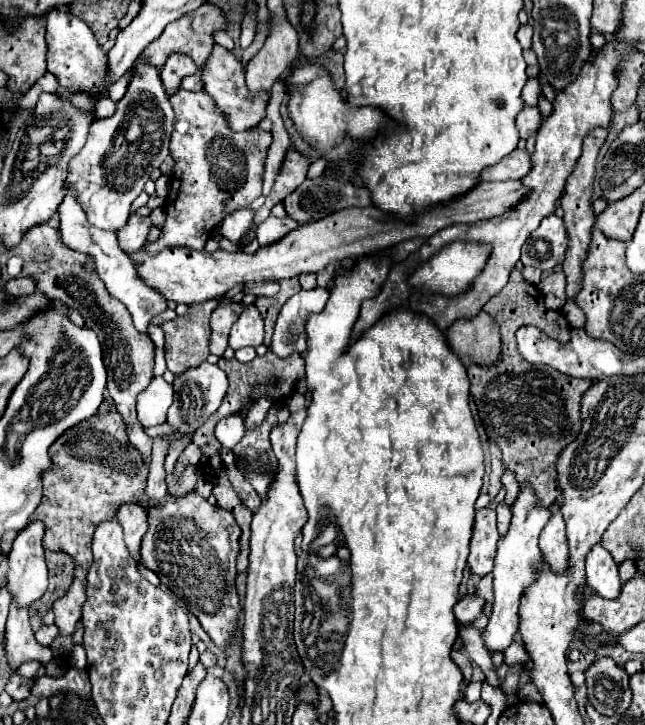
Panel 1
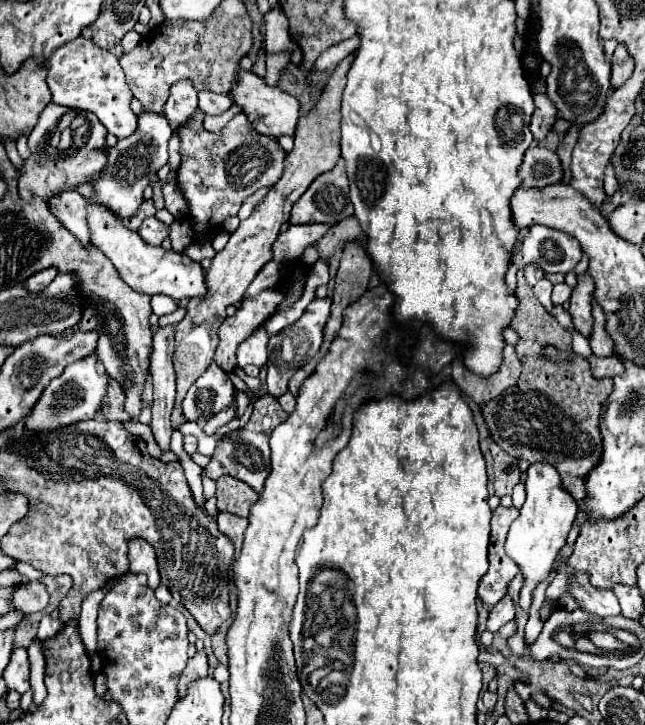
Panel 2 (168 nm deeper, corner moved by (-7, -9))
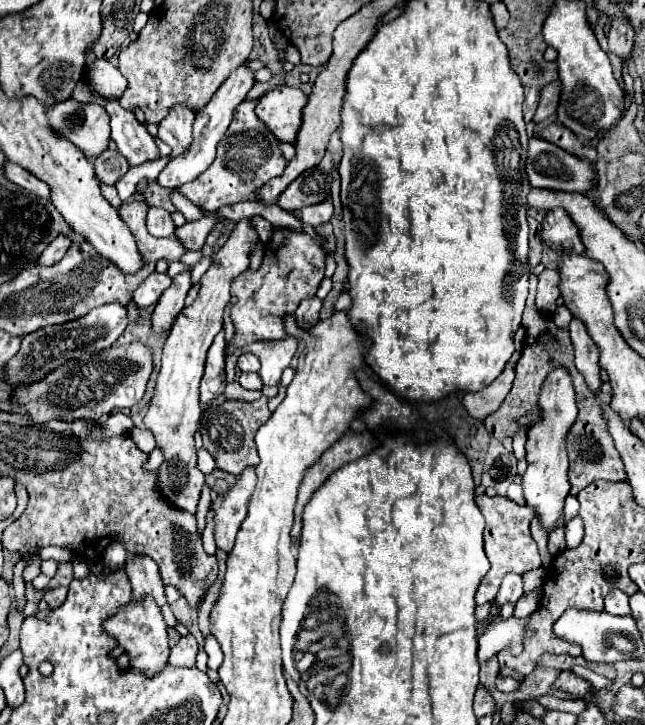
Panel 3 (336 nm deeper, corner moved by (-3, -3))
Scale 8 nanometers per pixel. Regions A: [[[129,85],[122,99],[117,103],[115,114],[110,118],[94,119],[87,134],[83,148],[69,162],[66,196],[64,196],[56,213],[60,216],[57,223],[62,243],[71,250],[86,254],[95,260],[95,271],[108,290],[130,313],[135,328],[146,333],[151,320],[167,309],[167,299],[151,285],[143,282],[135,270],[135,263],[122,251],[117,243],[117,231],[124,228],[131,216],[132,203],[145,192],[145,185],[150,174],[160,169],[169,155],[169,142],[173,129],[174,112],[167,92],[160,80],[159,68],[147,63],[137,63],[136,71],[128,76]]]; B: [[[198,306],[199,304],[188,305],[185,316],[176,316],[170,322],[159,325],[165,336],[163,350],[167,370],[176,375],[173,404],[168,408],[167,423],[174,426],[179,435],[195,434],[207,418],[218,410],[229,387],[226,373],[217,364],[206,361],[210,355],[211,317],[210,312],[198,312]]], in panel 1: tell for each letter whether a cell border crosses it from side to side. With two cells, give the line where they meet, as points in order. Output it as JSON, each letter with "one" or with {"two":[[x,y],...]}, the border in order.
{"A":{"two":[[67,191],[73,190],[76,193],[77,202],[90,223],[116,233]]},"B":{"two":[[205,361],[190,367],[176,375]]}}

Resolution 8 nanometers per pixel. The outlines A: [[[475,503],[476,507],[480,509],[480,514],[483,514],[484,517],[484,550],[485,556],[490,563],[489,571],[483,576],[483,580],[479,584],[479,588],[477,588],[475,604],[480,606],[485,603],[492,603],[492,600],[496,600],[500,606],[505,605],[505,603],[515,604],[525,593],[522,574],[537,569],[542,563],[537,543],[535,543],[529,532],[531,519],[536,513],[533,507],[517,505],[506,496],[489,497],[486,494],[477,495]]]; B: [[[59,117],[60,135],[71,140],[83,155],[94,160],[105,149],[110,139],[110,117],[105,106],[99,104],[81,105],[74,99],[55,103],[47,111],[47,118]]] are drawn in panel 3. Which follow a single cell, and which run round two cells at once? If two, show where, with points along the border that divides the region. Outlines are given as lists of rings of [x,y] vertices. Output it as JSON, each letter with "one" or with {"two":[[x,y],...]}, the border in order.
{"A":{"two":[[521,575],[517,572],[508,572],[501,580],[496,592],[496,599]]},"B":"one"}

